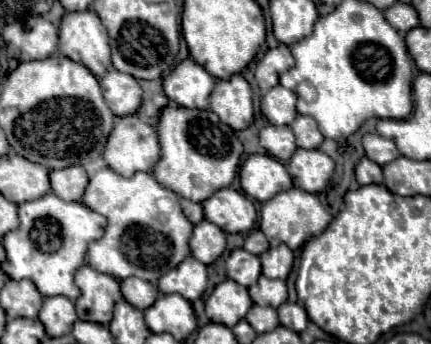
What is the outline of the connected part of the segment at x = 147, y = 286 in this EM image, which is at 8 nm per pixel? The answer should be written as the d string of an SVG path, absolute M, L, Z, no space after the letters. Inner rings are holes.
M125 278L121 280L121 292L129 304L133 304L139 310L149 308L157 298L159 290L153 282L143 282L141 278Z

